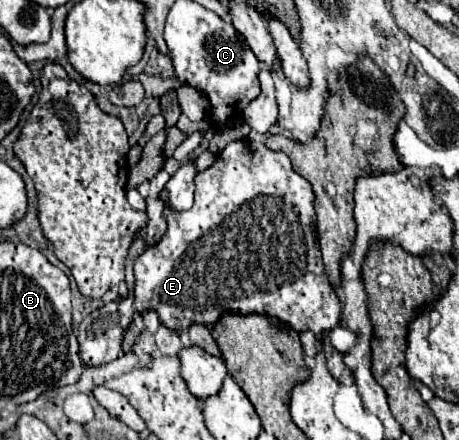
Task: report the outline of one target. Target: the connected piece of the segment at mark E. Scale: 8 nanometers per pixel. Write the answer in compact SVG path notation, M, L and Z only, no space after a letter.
M232 141L218 153L210 169L196 175L194 185L194 205L182 213L164 209L168 221L166 235L134 261L134 297L112 301L102 313L92 311L92 315L82 319L76 337L86 367L100 367L114 361L120 355L122 335L132 321L132 313L144 313L150 307L156 309L162 323L178 329L186 329L190 323L212 325L222 311L274 315L294 331L310 329L318 337L340 323L340 299L328 279L318 247L314 191L312 185L292 169L284 153L272 151L256 141Z

